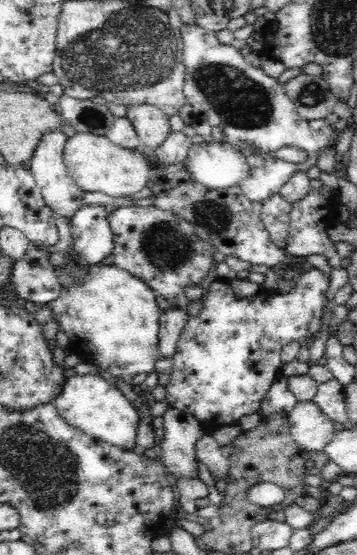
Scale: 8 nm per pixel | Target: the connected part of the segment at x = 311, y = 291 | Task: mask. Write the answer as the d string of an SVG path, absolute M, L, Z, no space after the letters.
M313 267L311 270L306 271L305 274L300 276L296 286L288 293L263 291L259 292L257 295L247 297L238 297L235 292L231 290L231 287L227 286L226 281L213 281L208 288L208 293L204 296L204 303L202 304L202 309L198 315L189 316L187 324L185 325L185 328L183 328L183 332L181 332L175 355L171 357L161 357L156 360L155 372L157 372L158 375L170 375L169 384L166 386L166 402L169 406L176 410L183 410L184 412L195 416L195 418L197 418L197 420L202 424L217 424L219 426L238 425L241 417L258 413L261 402L266 398L267 392L271 389L271 386L278 380L278 377L282 373L283 348L285 348L287 344L291 344L293 341L297 343L305 342L305 340L313 337L315 332L321 330L321 319L326 299L325 292L327 292L330 281L327 278L329 278L329 276Z

